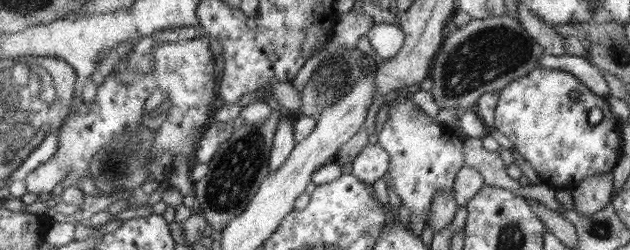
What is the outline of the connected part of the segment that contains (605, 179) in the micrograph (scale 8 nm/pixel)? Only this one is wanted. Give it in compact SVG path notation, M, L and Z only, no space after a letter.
M612 172L592 175L588 180L570 188L574 199L574 210L583 215L593 215L601 211L613 196Z

